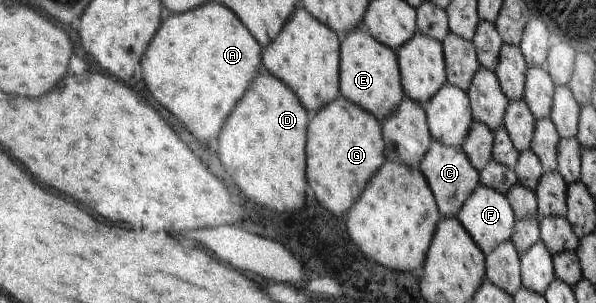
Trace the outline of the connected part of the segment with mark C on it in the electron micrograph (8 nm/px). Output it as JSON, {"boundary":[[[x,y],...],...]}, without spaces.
{"boundary":[[[433,140],[433,145],[419,168],[433,188],[442,218],[457,216],[473,191],[482,184],[481,173],[474,167],[467,153],[462,148],[449,148],[438,140]]]}

